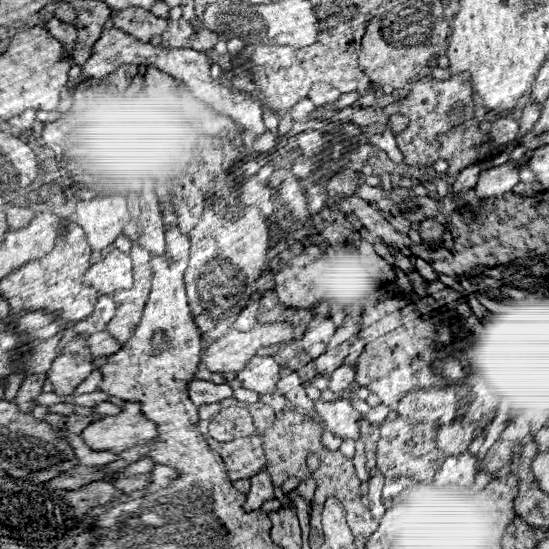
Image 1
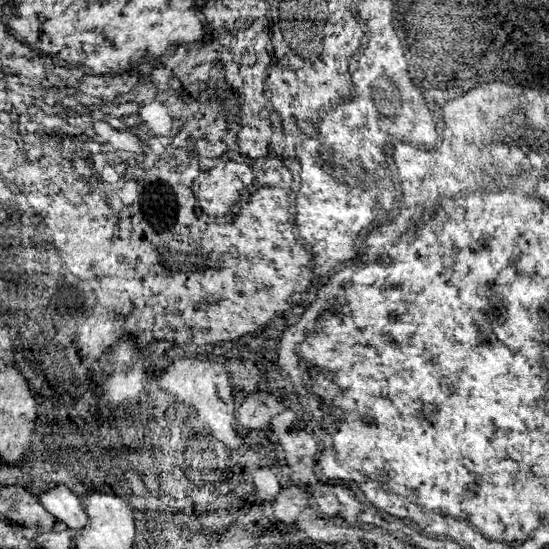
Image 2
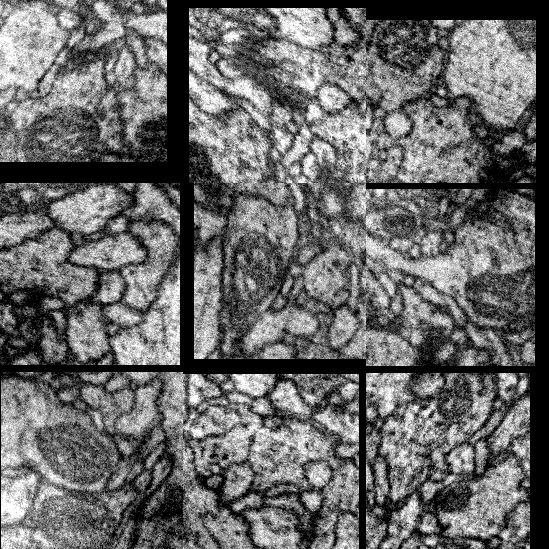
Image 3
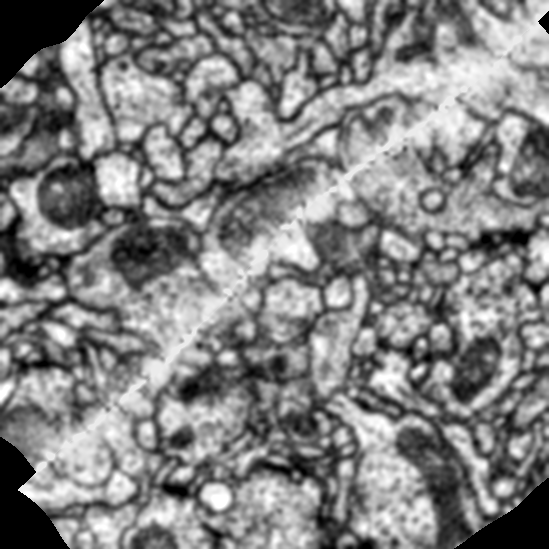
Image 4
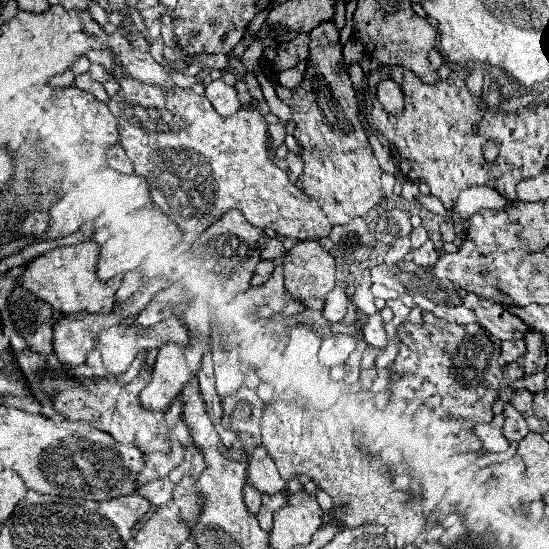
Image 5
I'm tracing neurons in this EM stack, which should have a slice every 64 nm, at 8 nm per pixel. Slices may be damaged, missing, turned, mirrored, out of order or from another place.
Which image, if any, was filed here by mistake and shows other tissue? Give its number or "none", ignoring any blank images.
2

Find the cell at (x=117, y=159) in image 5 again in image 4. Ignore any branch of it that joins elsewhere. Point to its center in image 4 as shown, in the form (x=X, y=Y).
(x=115, y=217)

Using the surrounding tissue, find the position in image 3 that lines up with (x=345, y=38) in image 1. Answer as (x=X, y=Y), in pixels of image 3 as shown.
(x=360, y=44)

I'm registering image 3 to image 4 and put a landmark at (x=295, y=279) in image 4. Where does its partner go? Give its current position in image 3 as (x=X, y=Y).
(x=313, y=297)

